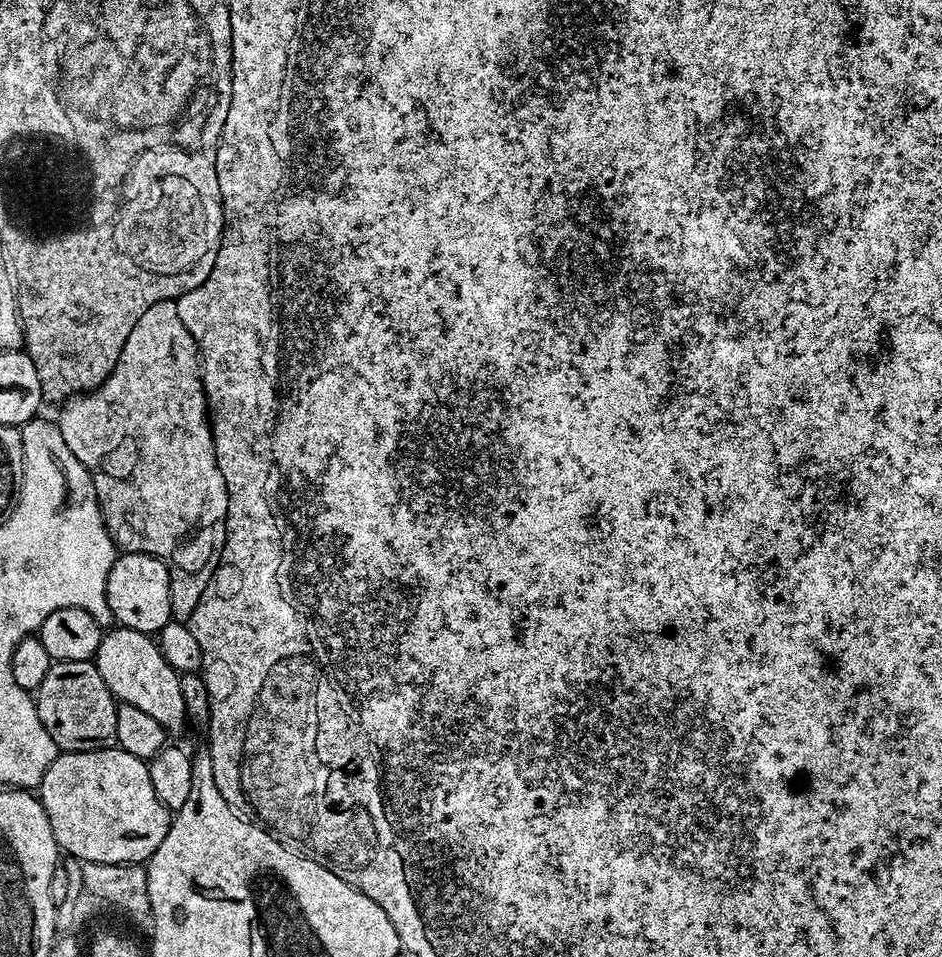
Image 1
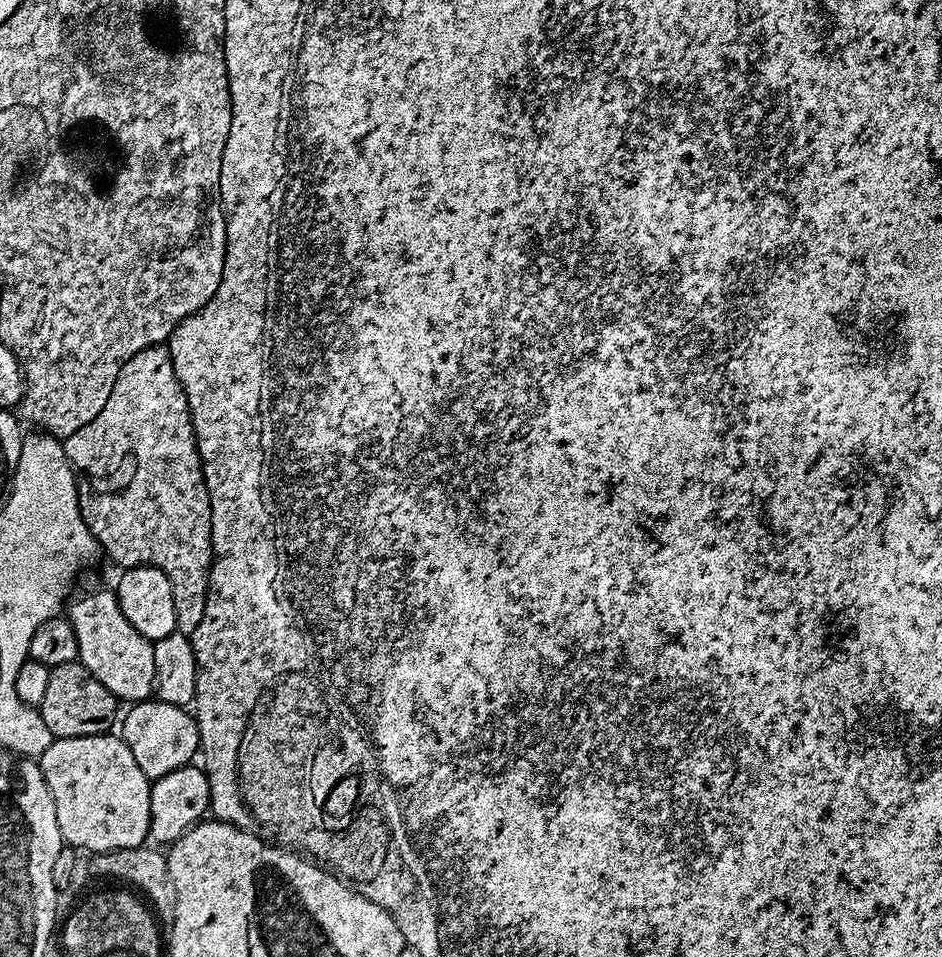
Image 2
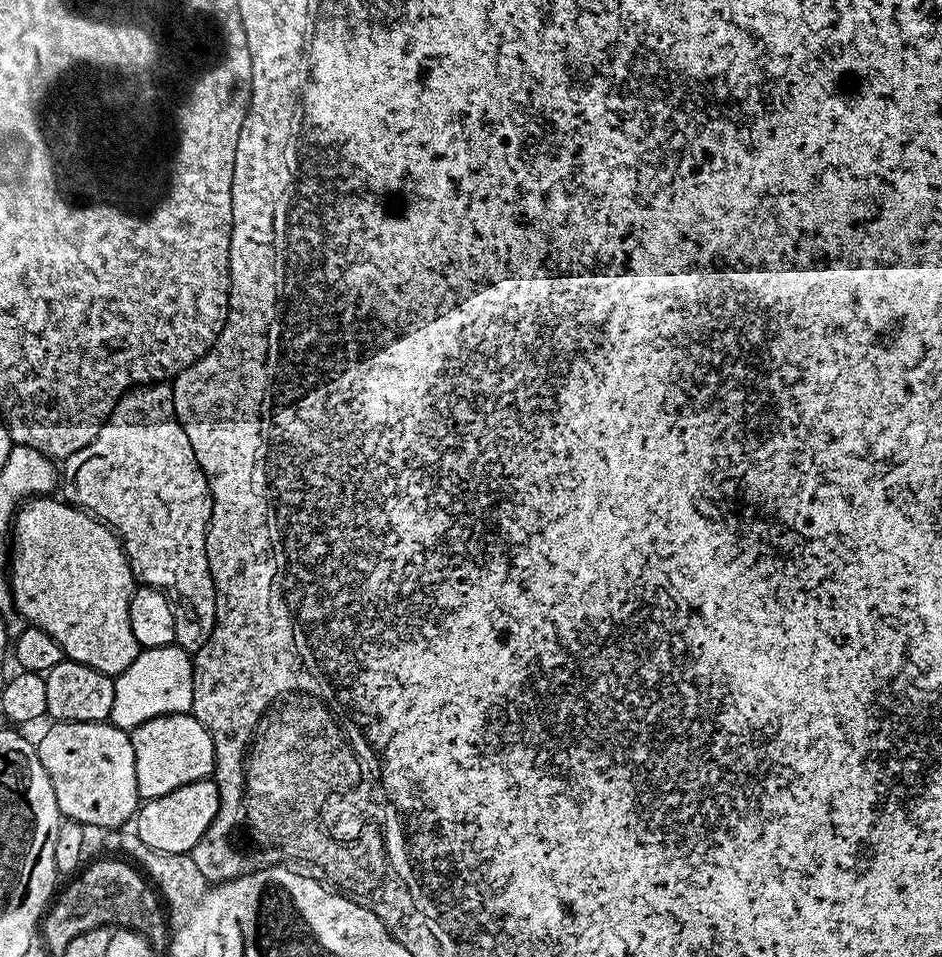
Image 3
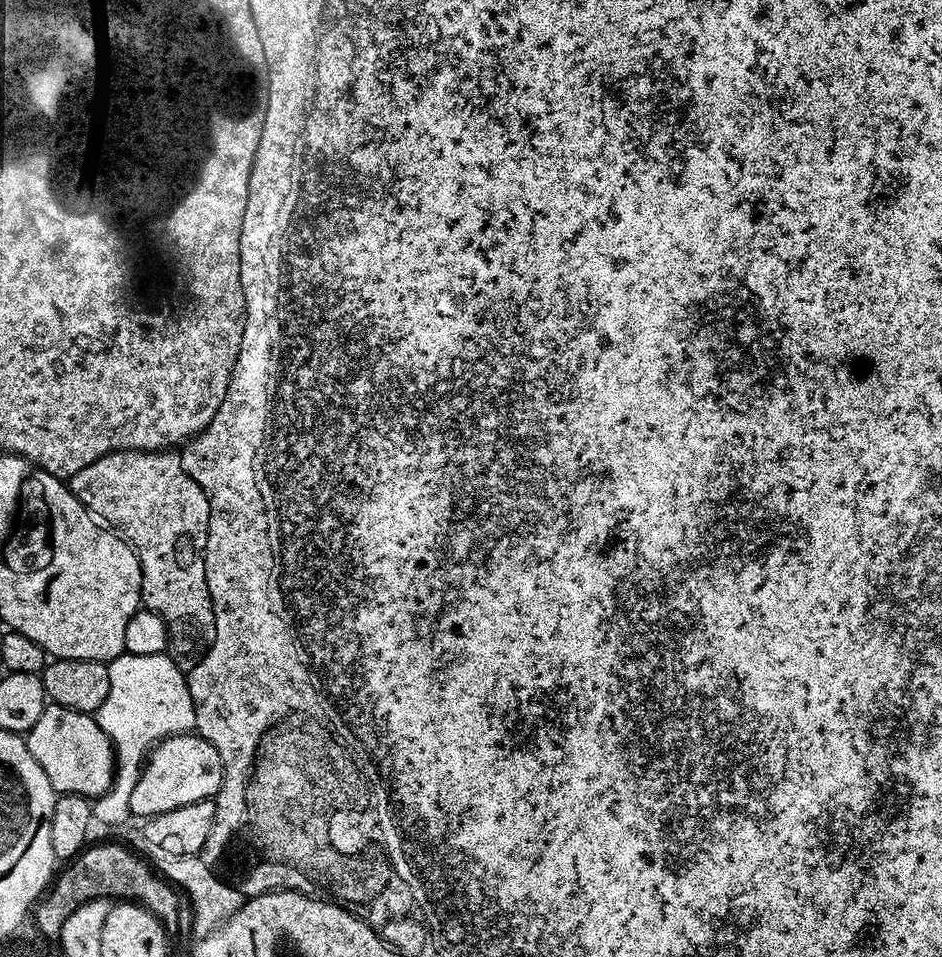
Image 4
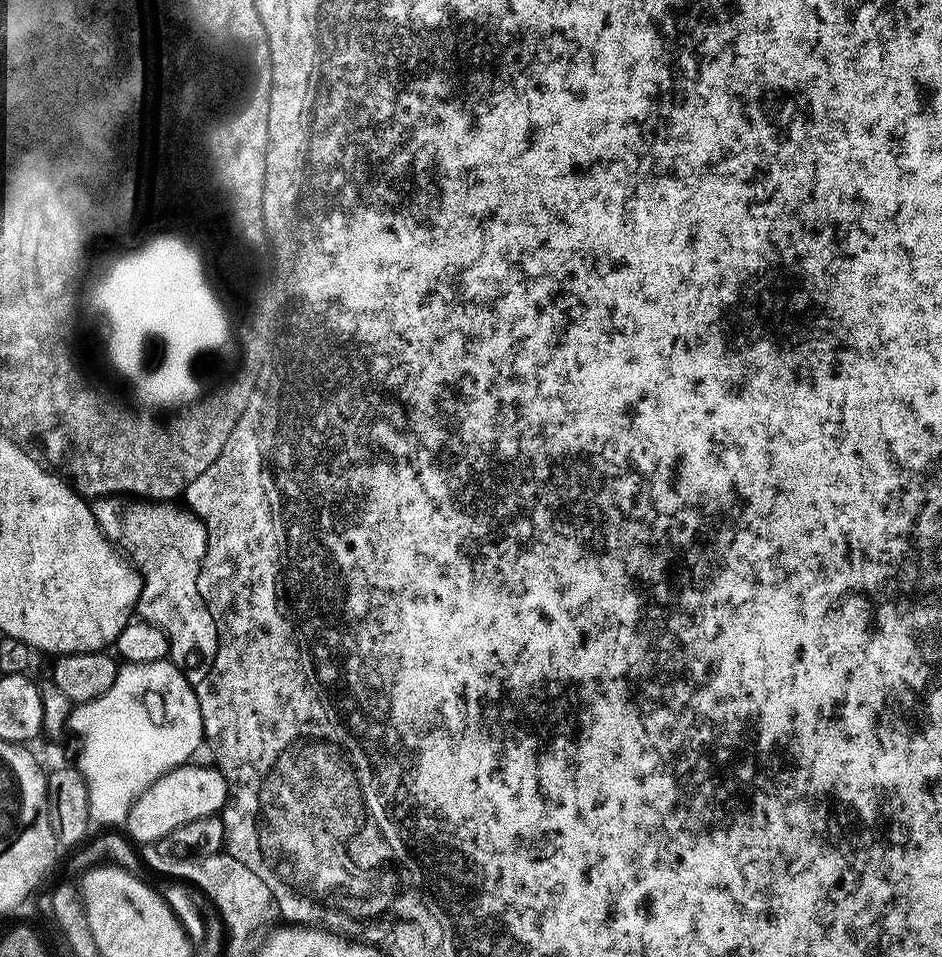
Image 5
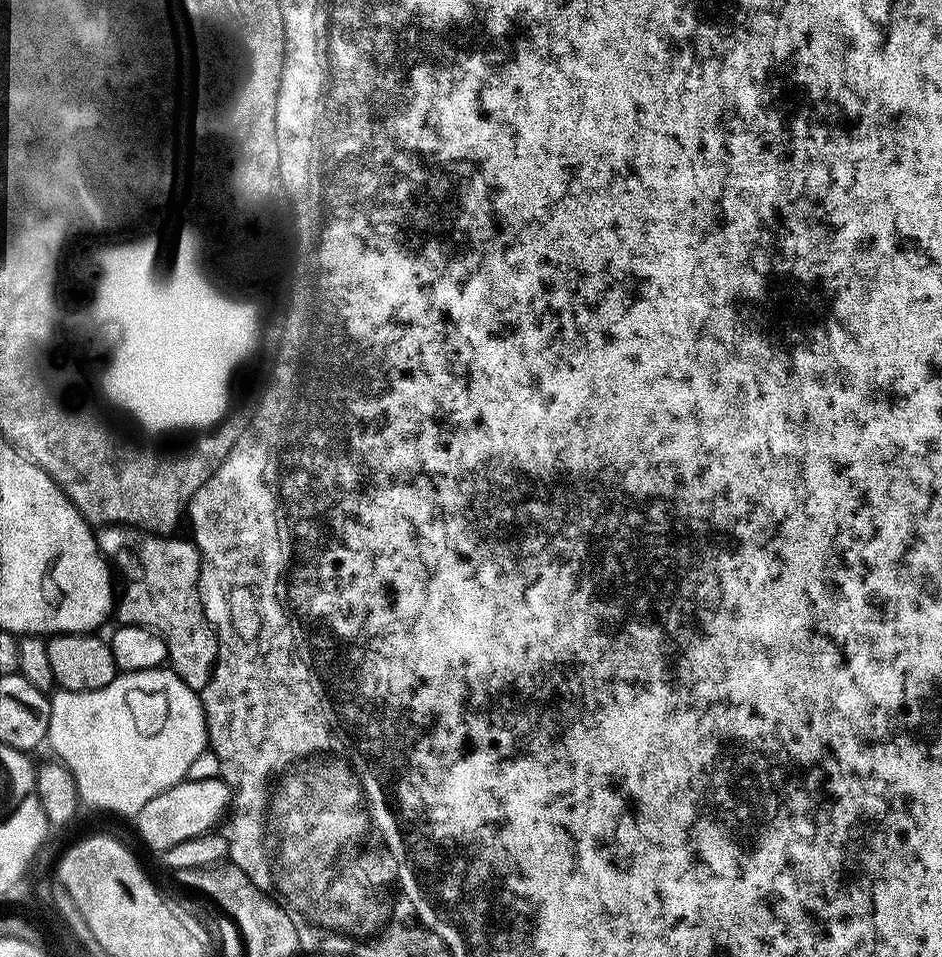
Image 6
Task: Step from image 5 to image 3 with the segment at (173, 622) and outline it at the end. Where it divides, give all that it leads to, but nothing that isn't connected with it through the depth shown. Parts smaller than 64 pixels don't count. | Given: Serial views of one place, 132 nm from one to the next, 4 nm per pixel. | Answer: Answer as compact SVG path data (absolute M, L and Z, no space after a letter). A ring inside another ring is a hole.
M148 382L143 386L133 387L124 393L120 400L114 406L110 418L98 430L94 442L82 446L74 454L70 454L62 461L62 488L64 484L63 499L67 503L76 505L77 508L83 508L85 512L96 517L103 524L108 525L117 536L120 537L120 545L124 547L124 553L128 559L129 566L132 567L132 575L141 585L149 588L158 588L161 592L174 598L174 638L177 648L186 650L190 654L195 654L206 646L210 634L216 625L216 591L214 582L210 574L210 566L206 558L206 534L208 533L208 523L212 513L212 495L208 489L208 475L200 468L200 457L194 454L194 446L190 446L190 438L186 438L186 430L176 421L176 411L172 401L172 386L168 382Z

